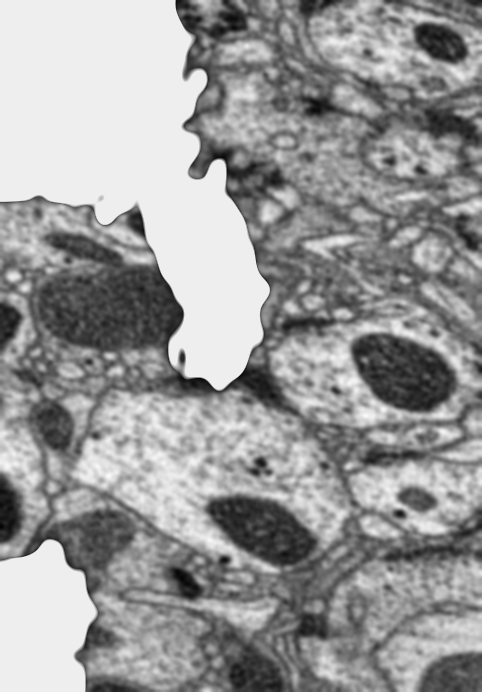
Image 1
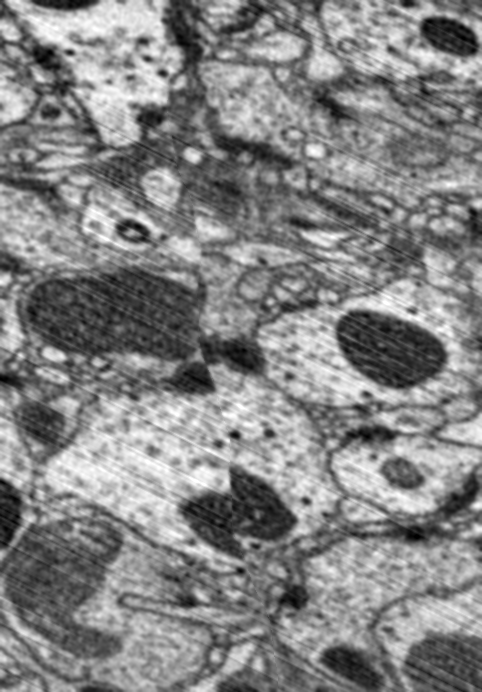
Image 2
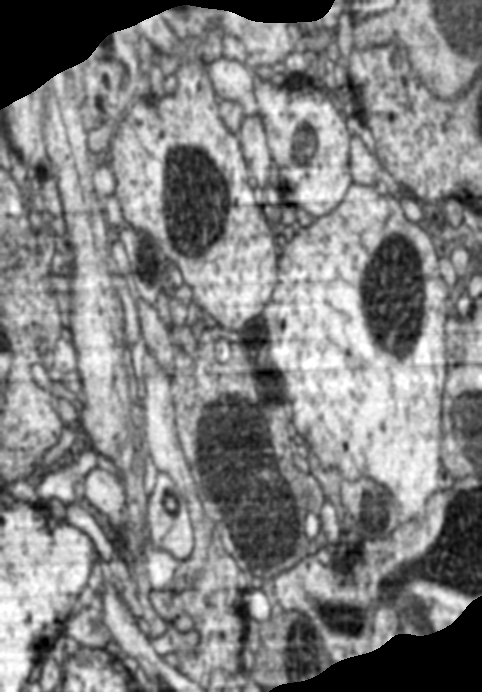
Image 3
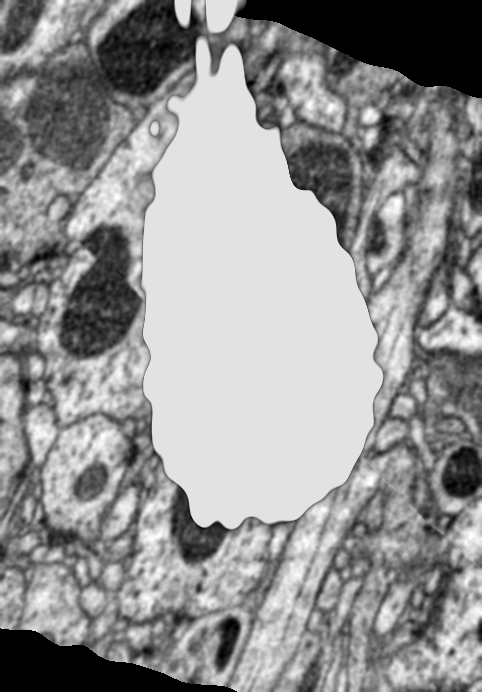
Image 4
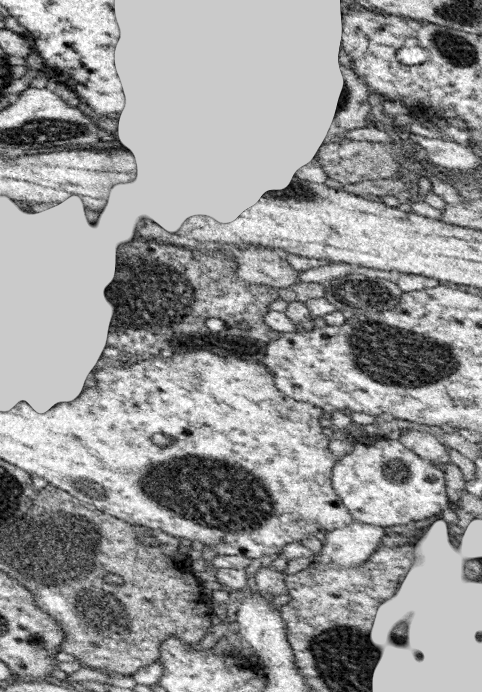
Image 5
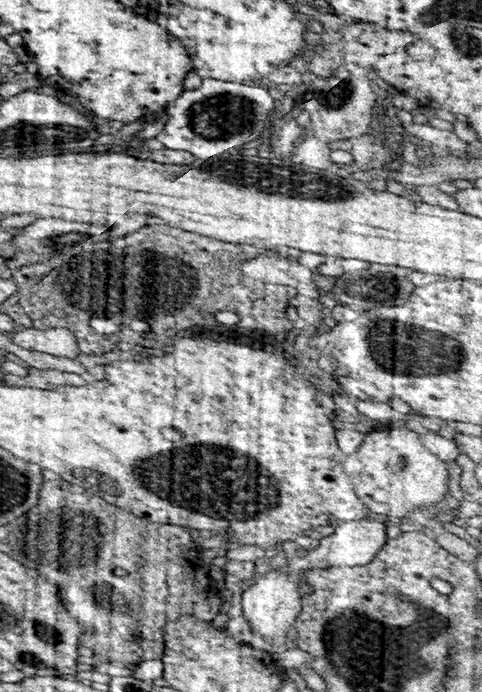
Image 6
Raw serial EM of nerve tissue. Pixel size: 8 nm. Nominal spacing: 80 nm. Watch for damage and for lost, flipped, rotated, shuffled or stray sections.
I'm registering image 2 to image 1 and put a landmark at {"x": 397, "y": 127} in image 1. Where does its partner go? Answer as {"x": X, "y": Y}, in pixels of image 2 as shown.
{"x": 407, "y": 121}

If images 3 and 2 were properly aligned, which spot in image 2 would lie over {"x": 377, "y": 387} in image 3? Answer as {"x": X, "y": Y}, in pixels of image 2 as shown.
{"x": 153, "y": 468}

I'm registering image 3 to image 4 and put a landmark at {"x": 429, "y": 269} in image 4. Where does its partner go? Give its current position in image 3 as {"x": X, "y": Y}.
{"x": 117, "y": 515}

